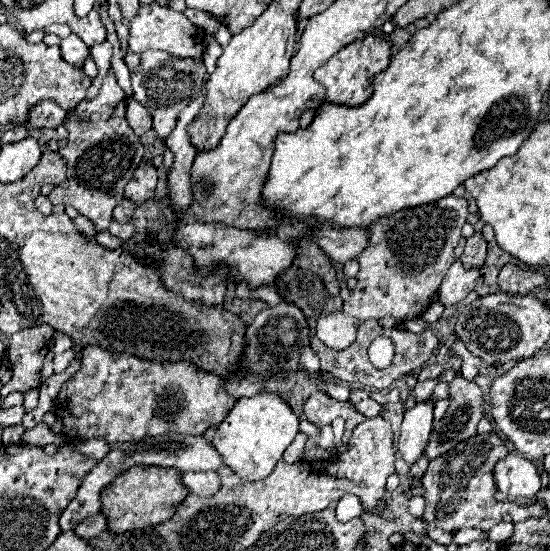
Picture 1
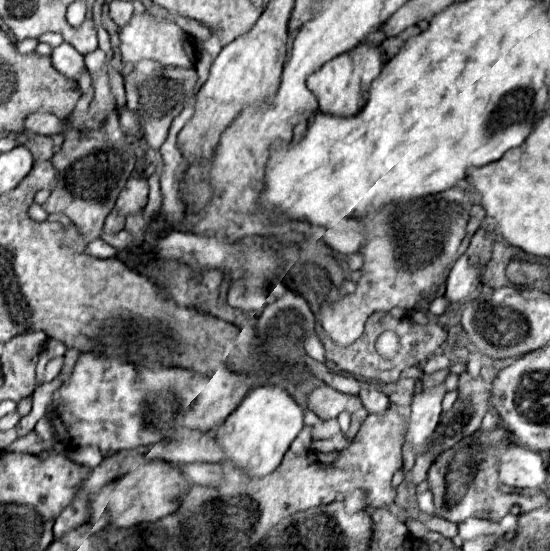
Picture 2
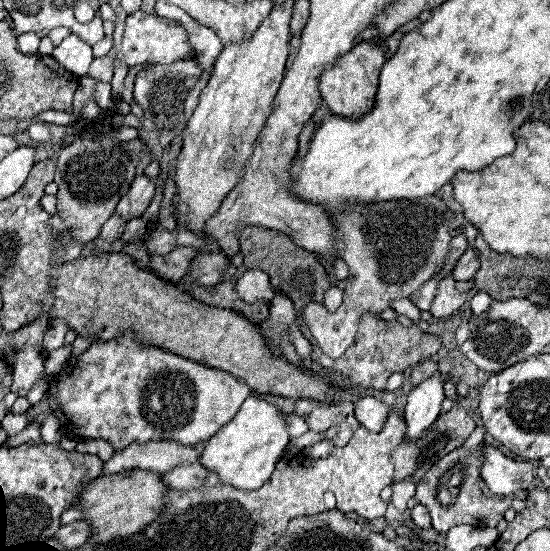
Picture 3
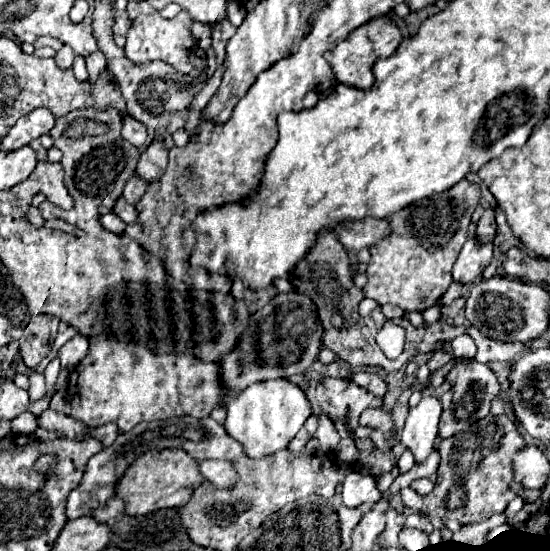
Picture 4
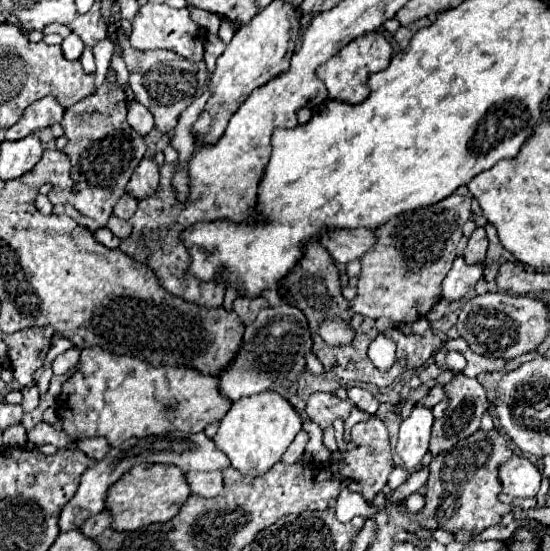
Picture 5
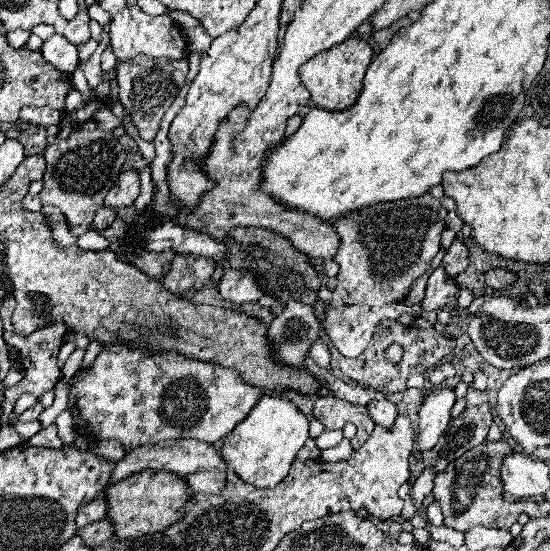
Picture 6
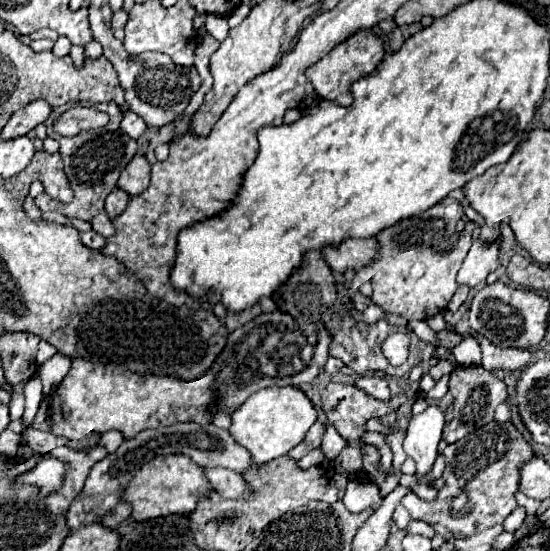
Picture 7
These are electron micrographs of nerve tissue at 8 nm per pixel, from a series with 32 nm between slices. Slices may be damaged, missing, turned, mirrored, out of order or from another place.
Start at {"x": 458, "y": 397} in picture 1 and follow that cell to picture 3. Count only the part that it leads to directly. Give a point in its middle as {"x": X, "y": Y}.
{"x": 412, "y": 460}

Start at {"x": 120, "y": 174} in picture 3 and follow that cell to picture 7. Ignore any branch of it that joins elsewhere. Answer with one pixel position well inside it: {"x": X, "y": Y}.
{"x": 93, "y": 160}

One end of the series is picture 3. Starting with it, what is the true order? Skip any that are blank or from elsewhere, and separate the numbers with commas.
3, 6, 2, 1, 5, 4, 7

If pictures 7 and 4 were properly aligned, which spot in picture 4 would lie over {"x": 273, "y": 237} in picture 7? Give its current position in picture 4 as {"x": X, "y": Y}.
{"x": 292, "y": 219}

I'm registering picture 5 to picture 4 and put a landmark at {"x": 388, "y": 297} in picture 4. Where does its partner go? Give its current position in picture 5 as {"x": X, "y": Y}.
{"x": 380, "y": 310}

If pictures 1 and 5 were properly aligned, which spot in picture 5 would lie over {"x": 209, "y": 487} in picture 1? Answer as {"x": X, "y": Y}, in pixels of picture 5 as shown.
{"x": 209, "y": 487}

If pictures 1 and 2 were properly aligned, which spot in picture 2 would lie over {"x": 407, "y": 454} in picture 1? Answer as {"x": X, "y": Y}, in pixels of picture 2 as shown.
{"x": 414, "y": 446}

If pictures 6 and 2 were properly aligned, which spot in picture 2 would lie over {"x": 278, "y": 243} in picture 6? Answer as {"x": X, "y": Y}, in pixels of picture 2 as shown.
{"x": 285, "y": 252}

